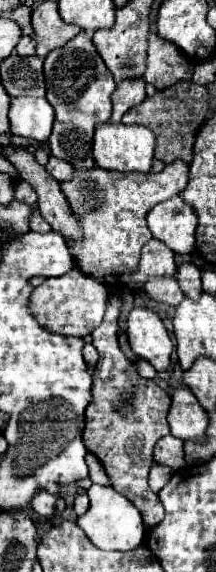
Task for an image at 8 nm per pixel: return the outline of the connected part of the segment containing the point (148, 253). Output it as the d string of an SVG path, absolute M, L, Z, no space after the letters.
M151 238L141 250L139 272L131 279L129 287L139 289L141 282L147 280L149 276L175 276L175 272L177 272L175 252L171 252L171 248L165 246L161 240Z

